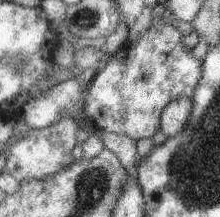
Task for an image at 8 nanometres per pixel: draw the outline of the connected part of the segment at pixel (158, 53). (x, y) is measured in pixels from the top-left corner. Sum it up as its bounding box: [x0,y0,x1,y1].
[84,19,202,142]

